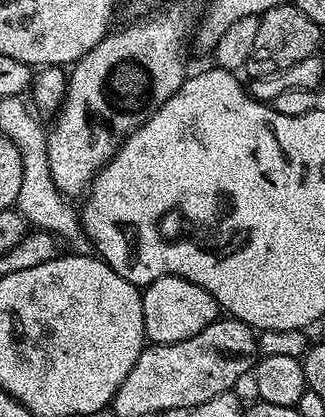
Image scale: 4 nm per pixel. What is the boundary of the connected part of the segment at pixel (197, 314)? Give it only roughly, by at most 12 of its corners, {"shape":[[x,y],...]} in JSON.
{"shape":[[178,276],[144,285],[145,338],[174,344],[219,318],[213,295]]}

